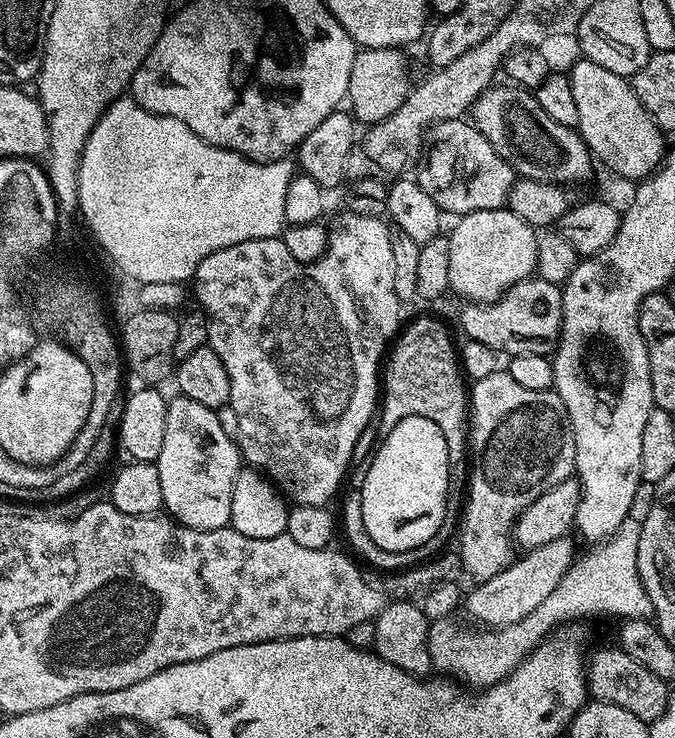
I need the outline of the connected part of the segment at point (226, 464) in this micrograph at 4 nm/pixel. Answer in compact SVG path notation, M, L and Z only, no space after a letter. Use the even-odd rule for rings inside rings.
M179 394L168 400L166 439L155 466L162 482L162 498L167 515L177 524L201 532L218 530L230 524L230 498L236 475L242 471L237 441L222 430L213 409Z

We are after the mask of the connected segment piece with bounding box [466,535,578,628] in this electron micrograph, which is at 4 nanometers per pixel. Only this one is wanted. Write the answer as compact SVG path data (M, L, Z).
M566 535L554 538L554 542L546 542L546 546L527 549L521 560L520 557L513 559L501 572L494 574L494 578L479 581L476 589L466 596L471 619L484 628L505 628L526 618L526 614L531 614L558 587L566 570L570 570L577 559L578 551L572 539L571 535Z

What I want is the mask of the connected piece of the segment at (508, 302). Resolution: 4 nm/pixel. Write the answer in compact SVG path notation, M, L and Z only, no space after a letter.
M529 278L518 282L509 292L490 304L477 306L471 302L465 303L465 308L460 312L460 328L467 339L482 342L482 346L490 346L490 350L509 357L518 354L551 357L560 340L563 305L561 285Z

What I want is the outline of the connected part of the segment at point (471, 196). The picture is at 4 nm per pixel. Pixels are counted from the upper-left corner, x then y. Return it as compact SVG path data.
M467 119L447 120L431 129L426 151L422 156L424 169L418 182L434 202L438 202L441 213L453 212L459 218L478 210L494 210L505 207L512 185L518 177L512 167L490 146L490 142Z

